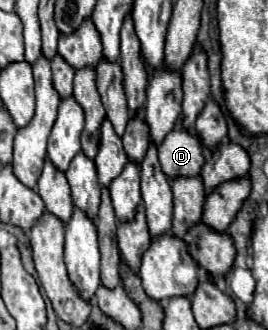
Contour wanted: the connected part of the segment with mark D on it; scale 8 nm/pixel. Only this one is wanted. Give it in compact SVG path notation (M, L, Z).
M177 127L159 145L159 163L171 181L179 177L197 177L205 163L203 145L197 135Z

